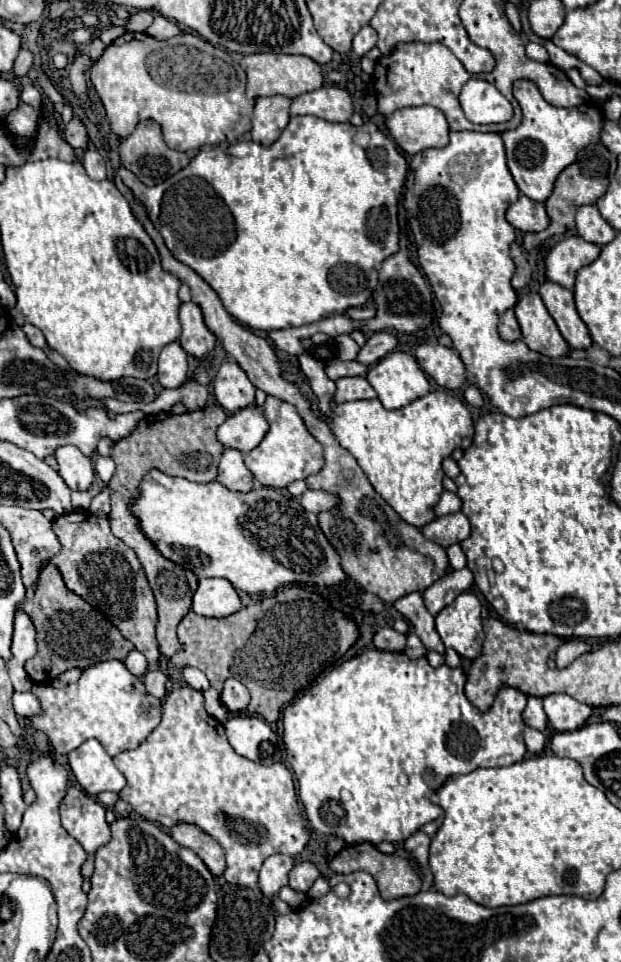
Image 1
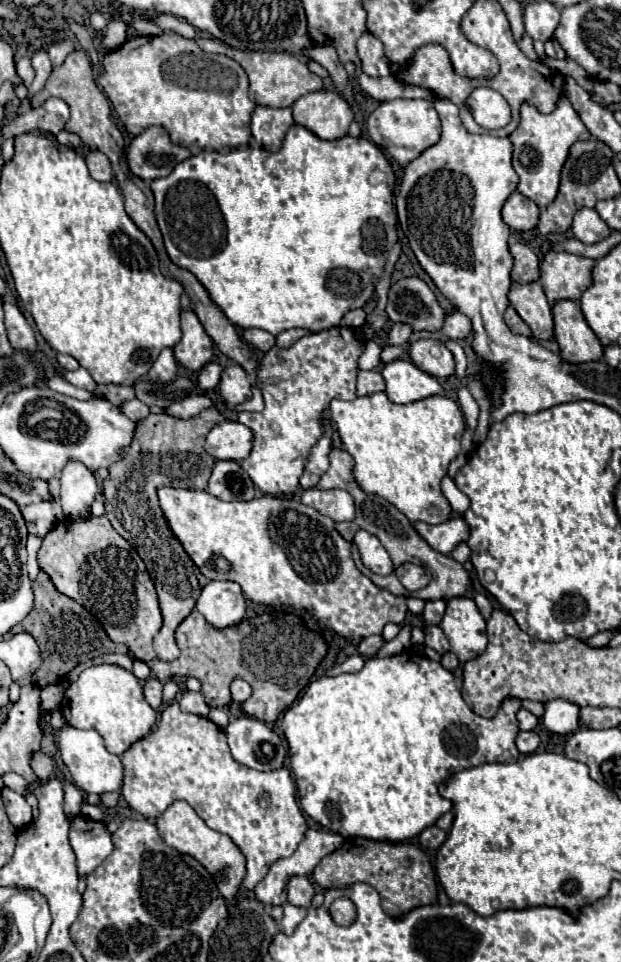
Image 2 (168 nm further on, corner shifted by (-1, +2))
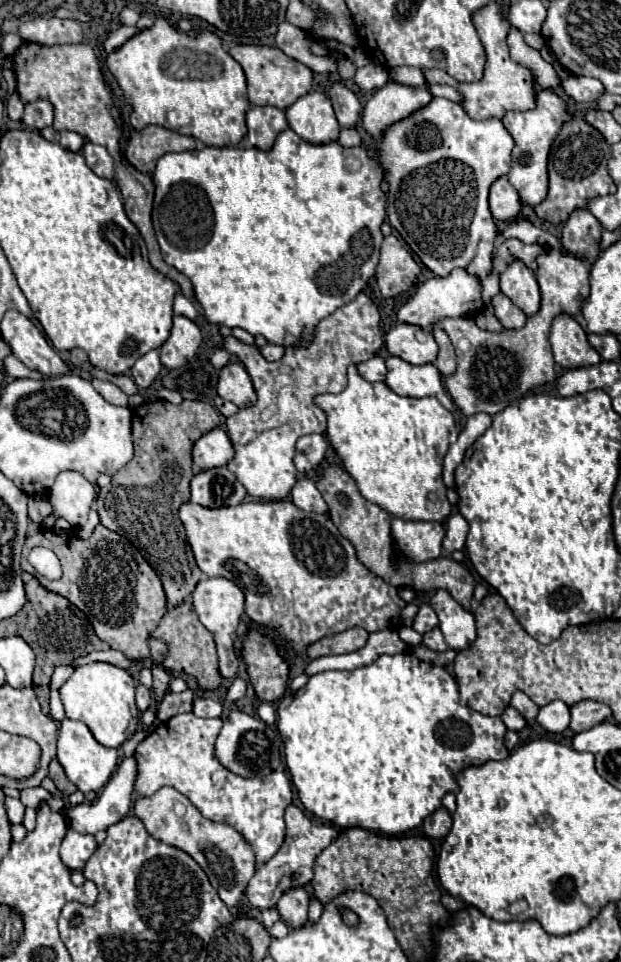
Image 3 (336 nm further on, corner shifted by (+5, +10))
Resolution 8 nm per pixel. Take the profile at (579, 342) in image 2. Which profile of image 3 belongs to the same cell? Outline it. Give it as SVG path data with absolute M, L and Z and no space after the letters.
M560 313L554 317L550 329L550 345L554 361L560 367L572 369L578 365L596 365L598 361L602 361L596 349L588 343L586 331L568 313Z

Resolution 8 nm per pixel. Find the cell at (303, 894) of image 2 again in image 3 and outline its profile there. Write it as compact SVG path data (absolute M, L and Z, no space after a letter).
M290 887L284 891L284 895L280 897L276 909L280 911L280 917L288 923L288 925L304 925L306 923L306 911L308 911L308 901L310 895L306 893L304 887Z

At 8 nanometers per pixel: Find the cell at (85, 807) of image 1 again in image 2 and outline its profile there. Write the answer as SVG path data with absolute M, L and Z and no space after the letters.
M78 815L72 819L70 847L76 855L78 875L86 877L112 853L110 831L106 829L104 823Z

